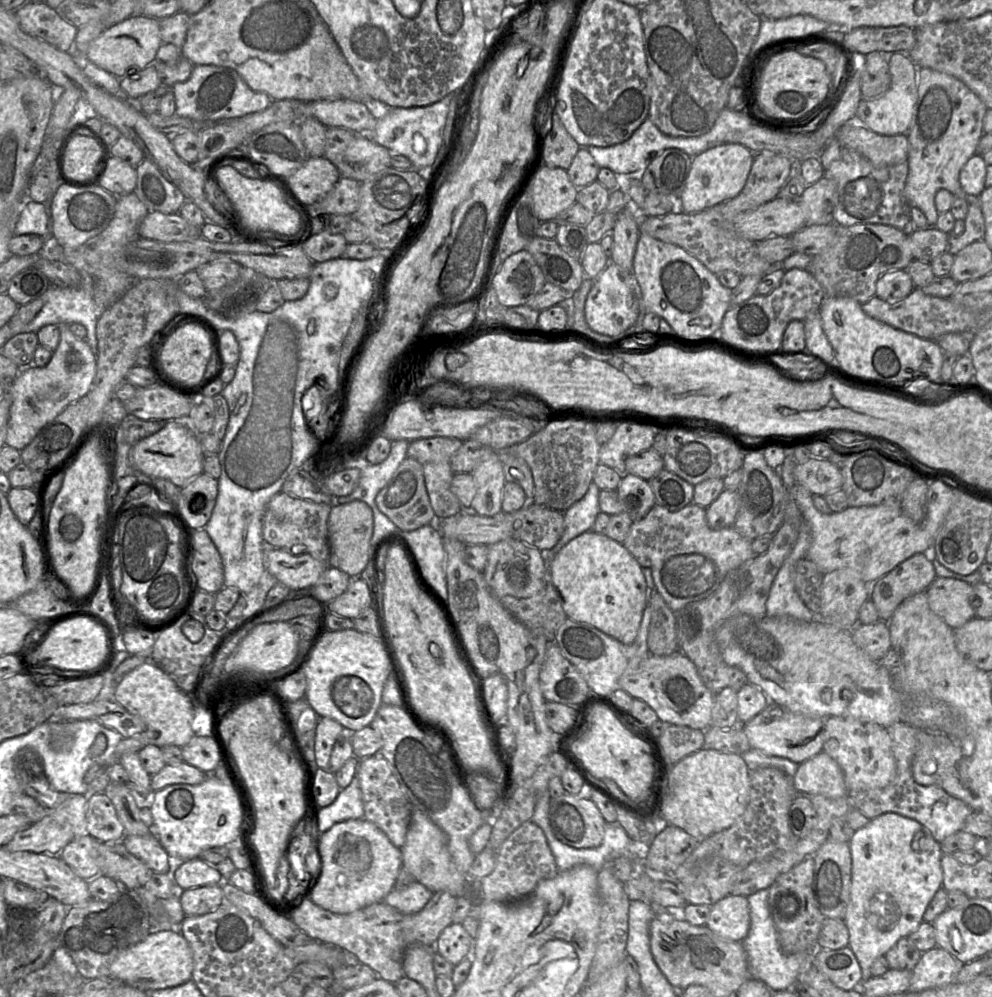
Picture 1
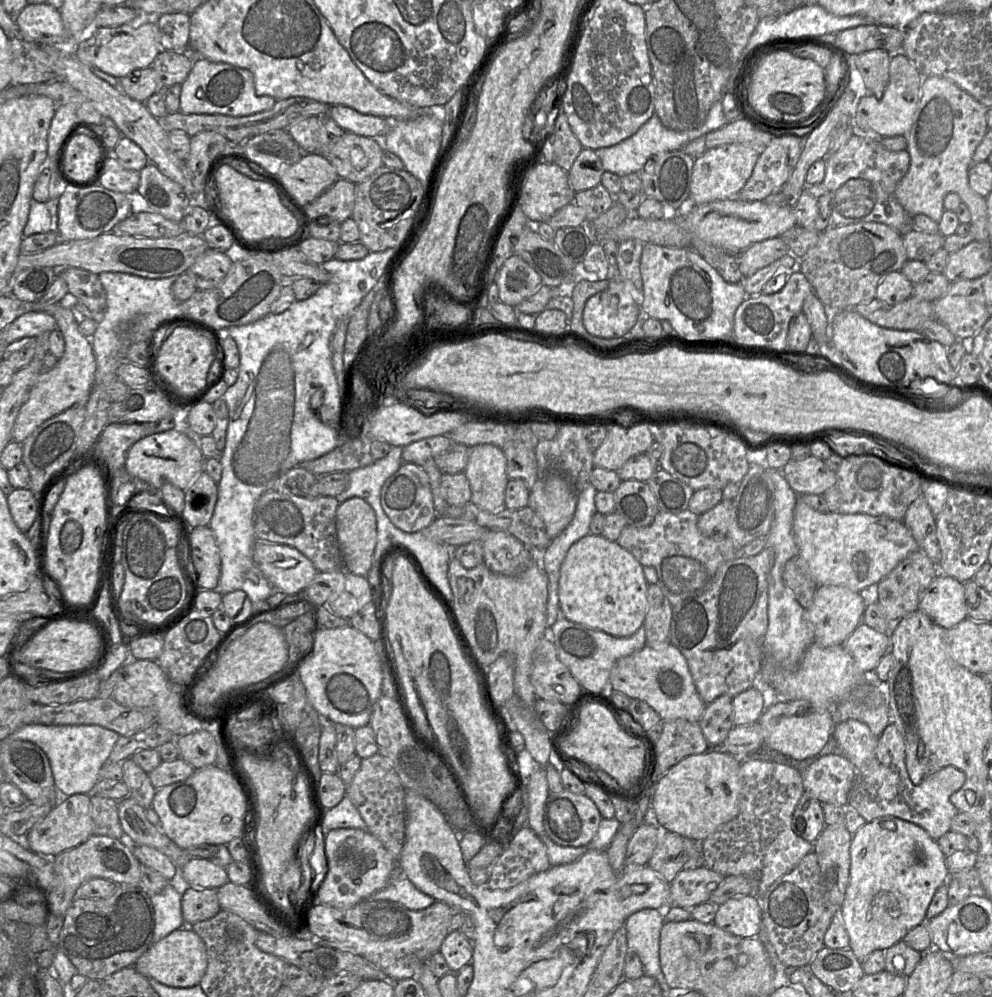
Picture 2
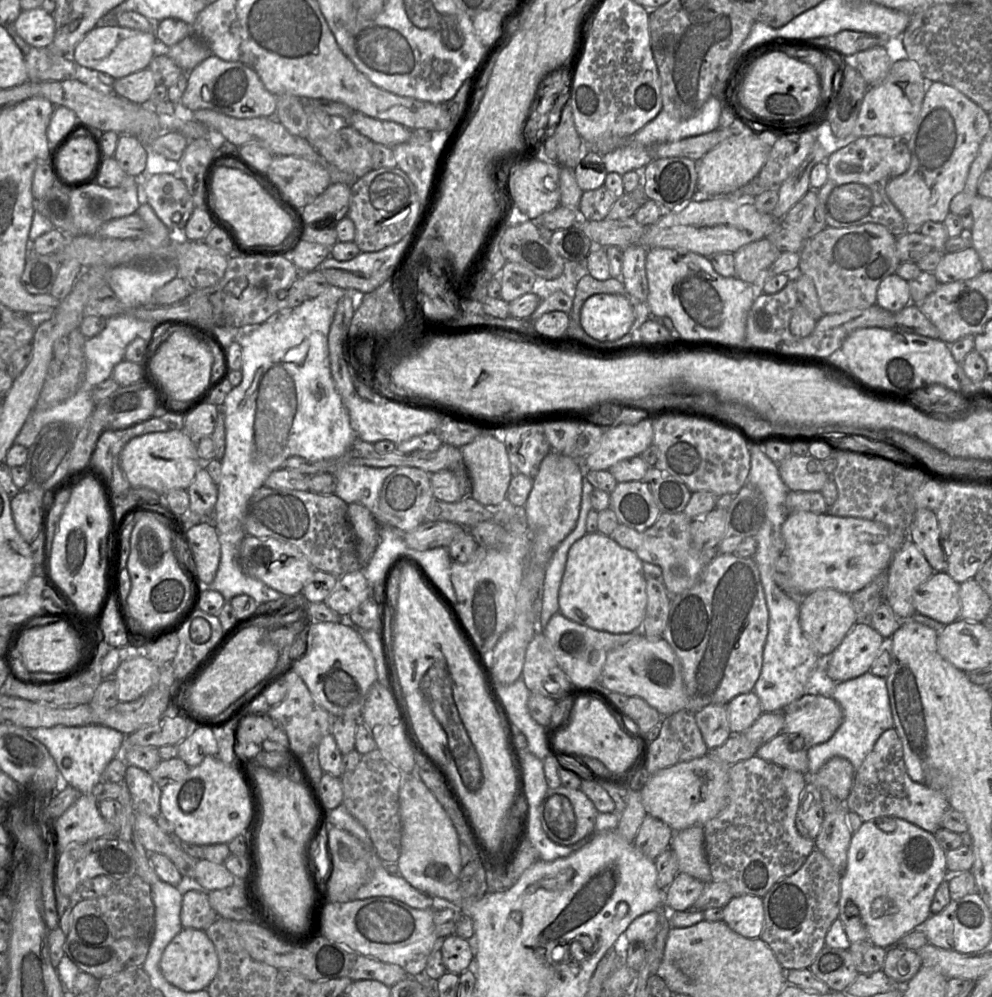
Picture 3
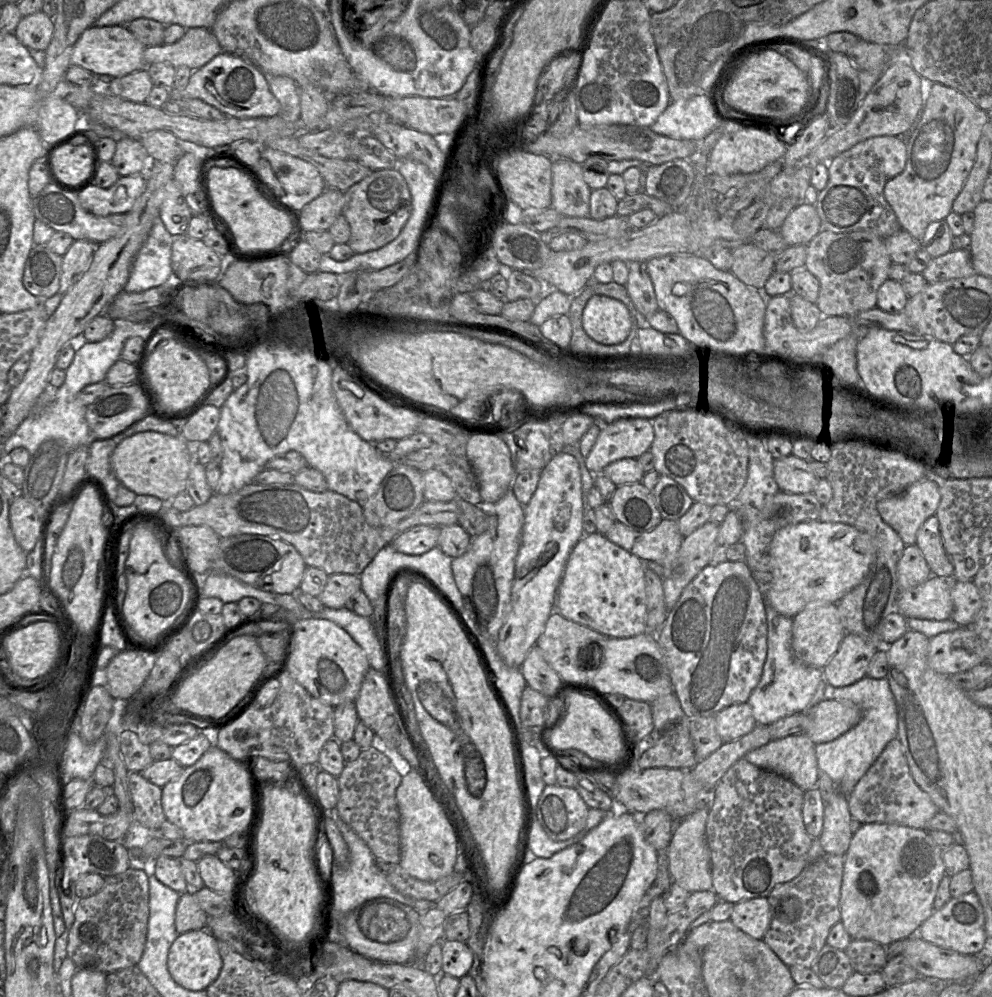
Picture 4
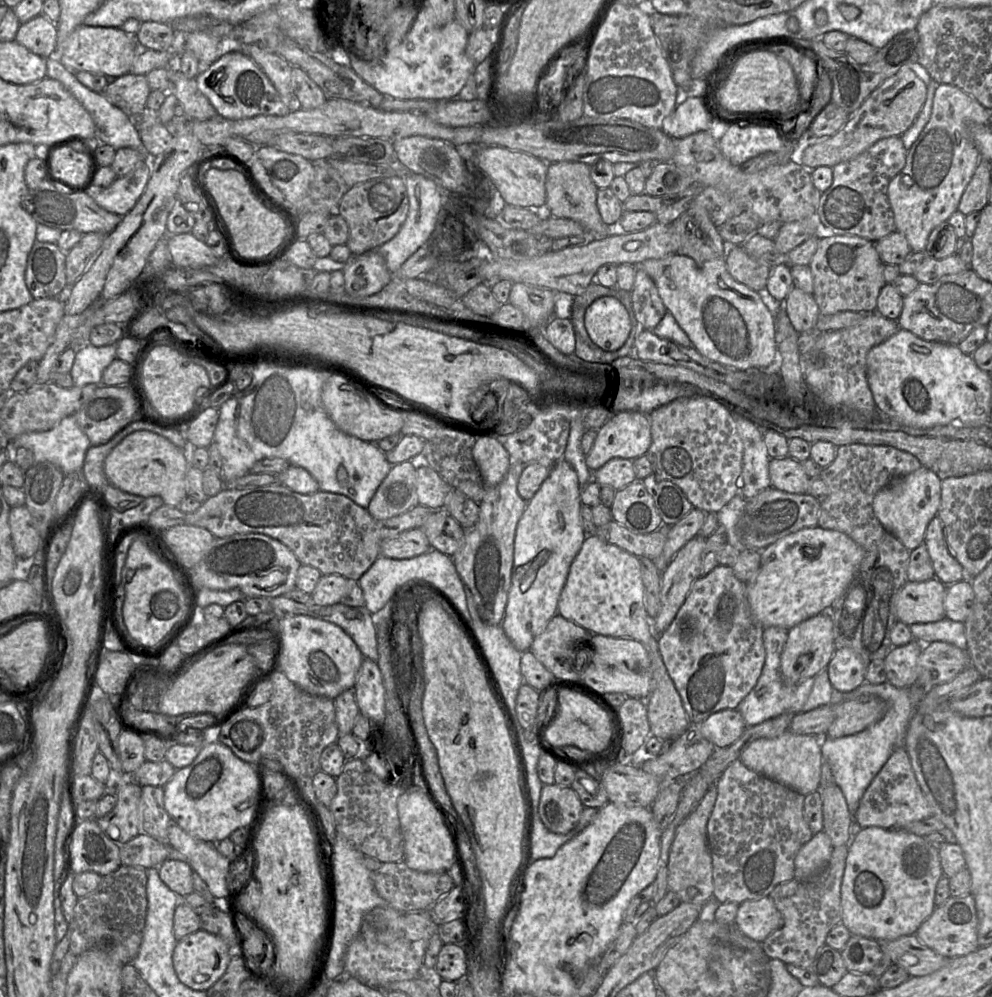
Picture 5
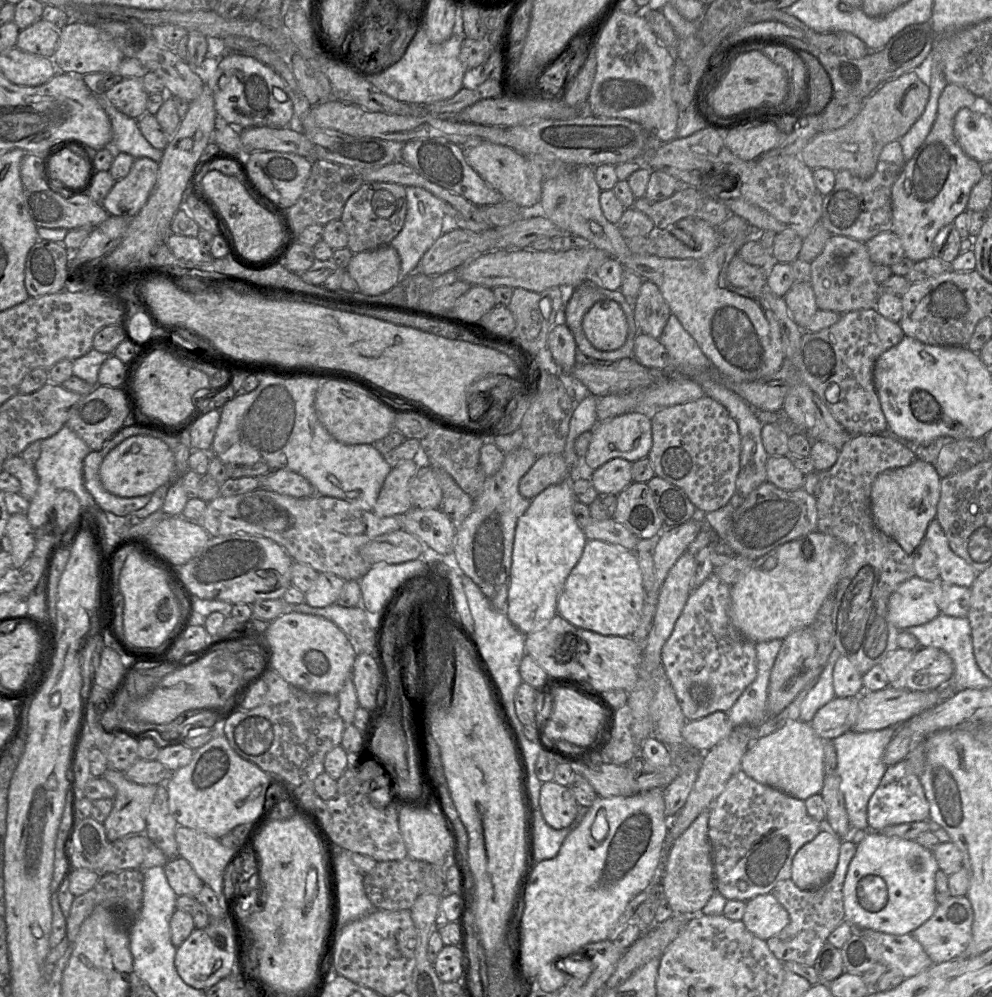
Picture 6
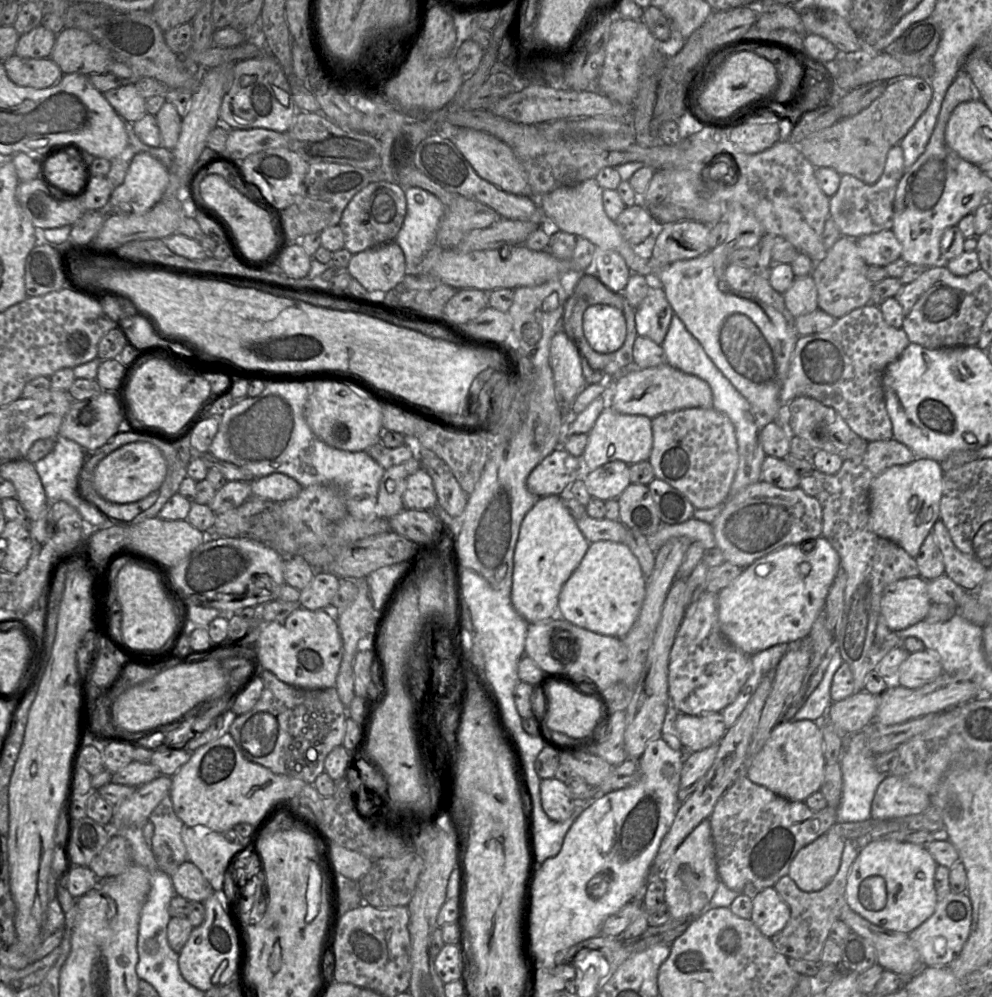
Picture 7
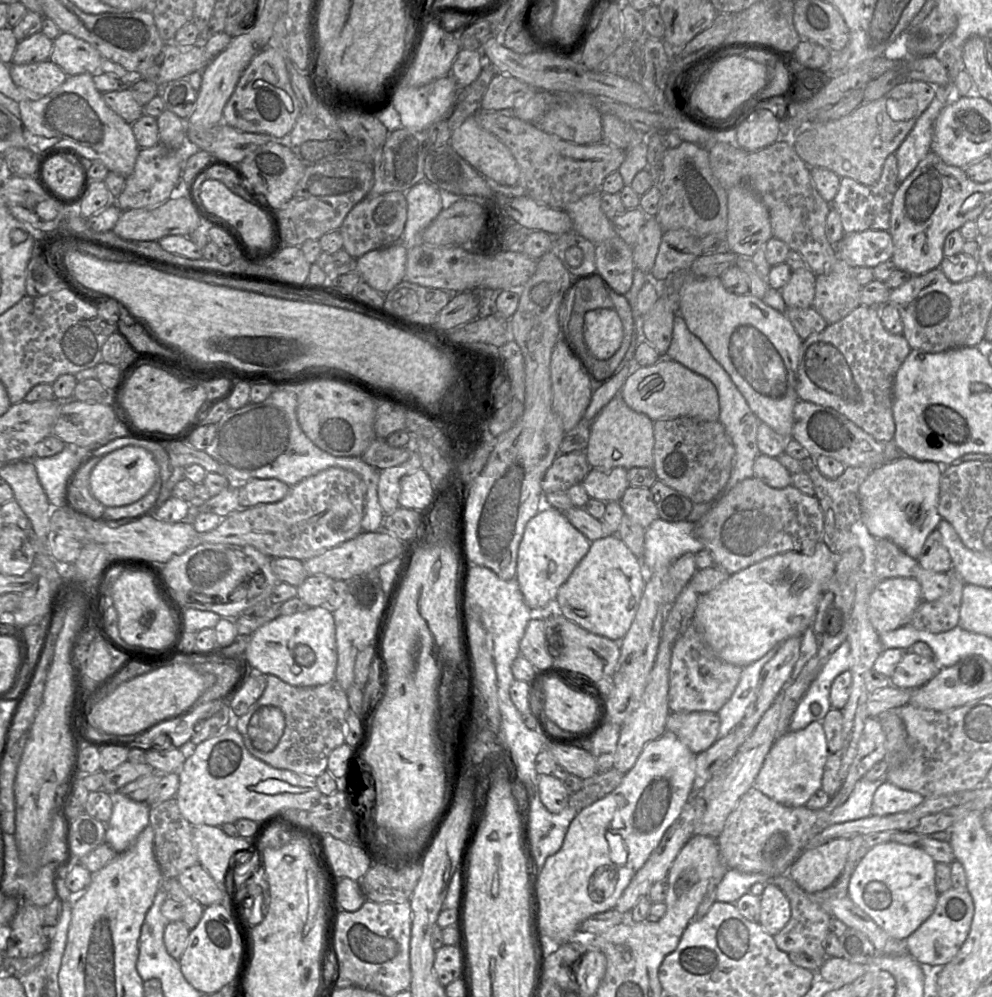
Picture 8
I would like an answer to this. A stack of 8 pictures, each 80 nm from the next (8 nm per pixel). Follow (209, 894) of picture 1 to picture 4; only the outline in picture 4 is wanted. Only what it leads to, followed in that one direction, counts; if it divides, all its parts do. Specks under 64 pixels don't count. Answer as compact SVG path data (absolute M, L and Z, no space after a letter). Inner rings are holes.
M188 885L188 891L180 894L175 913L175 926L178 934L206 929L209 916L200 907L193 892Z

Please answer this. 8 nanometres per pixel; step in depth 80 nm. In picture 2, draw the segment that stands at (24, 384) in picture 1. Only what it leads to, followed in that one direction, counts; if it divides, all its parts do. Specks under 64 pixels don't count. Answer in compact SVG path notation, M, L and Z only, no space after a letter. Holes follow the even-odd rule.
M56 302L39 311L50 314L56 320L57 328L64 337L65 351L54 368L49 371L43 371L38 376L37 382L32 387L27 400L18 413L12 430L12 441L21 444L37 427L50 418L74 405L86 406L97 370L97 362L91 340L80 332L72 310L63 306L60 302Z

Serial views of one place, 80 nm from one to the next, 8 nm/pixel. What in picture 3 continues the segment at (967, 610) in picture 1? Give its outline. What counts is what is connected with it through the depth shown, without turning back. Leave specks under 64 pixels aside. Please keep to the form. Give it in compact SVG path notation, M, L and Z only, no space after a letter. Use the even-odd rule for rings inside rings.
M934 572L913 594L916 614L929 617L943 625L960 619L960 584L946 572Z

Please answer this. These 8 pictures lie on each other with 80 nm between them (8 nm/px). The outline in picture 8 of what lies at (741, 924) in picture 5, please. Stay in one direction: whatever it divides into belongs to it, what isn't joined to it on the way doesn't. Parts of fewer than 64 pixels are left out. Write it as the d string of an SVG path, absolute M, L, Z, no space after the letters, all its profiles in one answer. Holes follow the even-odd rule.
M766 883L760 895L758 923L771 936L777 934L790 920L791 907L785 894L773 883Z

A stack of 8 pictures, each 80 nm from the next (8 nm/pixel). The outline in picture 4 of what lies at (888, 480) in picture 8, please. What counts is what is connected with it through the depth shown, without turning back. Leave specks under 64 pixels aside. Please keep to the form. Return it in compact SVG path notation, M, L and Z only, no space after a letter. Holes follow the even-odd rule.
M920 480L902 494L879 501L877 510L905 545L914 545L918 529L930 516L935 515L940 500L941 481Z

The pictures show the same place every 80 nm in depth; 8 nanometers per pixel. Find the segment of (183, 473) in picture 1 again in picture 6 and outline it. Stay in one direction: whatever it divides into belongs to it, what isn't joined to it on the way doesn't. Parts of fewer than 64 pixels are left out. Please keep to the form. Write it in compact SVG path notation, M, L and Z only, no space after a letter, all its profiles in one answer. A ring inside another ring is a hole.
M150 435L131 436L113 448L103 459L99 475L103 487L120 497L152 494L160 486L170 484L161 509L167 515L181 514L189 499L182 484L182 476L176 476L173 452L163 440Z

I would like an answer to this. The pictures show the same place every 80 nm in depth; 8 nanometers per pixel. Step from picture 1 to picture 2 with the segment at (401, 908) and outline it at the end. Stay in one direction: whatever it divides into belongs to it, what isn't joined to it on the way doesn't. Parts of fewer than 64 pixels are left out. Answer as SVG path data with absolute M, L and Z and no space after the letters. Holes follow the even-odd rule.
M395 872L384 888L376 891L367 899L397 902L411 910L425 909L437 901L419 890L400 872Z

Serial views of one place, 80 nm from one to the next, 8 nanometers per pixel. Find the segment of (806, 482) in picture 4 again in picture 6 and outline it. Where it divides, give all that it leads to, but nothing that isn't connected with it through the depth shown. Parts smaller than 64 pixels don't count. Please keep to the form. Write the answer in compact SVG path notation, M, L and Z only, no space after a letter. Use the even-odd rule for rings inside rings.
M788 455L769 456L766 463L767 481L783 490L803 488L805 475L797 469Z

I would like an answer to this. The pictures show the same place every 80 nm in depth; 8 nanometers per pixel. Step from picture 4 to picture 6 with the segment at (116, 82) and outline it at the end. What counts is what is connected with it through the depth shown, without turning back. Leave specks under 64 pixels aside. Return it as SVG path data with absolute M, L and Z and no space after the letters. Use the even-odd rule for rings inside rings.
M123 78L105 93L115 108L136 120L147 113L148 96L140 78Z

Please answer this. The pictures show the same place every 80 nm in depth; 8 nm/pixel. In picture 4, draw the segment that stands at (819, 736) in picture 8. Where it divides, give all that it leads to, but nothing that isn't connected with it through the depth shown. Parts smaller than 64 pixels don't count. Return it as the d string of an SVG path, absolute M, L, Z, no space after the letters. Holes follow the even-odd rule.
M793 734L772 739L743 758L760 768L789 778L806 791L818 788L819 768L815 746L806 734Z

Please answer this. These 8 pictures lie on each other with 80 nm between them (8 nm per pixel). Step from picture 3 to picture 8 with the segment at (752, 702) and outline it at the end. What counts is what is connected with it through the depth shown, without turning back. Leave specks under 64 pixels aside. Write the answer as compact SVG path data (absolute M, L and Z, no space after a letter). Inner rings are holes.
M714 712L670 713L666 730L672 732L697 755L718 739L720 718Z

